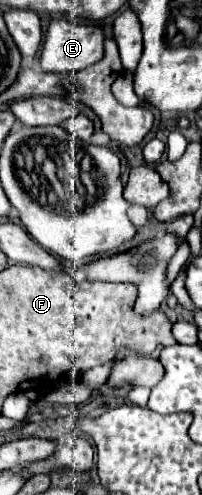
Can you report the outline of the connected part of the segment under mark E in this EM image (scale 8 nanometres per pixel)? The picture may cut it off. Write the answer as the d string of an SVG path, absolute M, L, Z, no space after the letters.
M52 20L42 46L42 70L46 72L80 72L104 56L104 30L98 24L76 24L70 20Z

